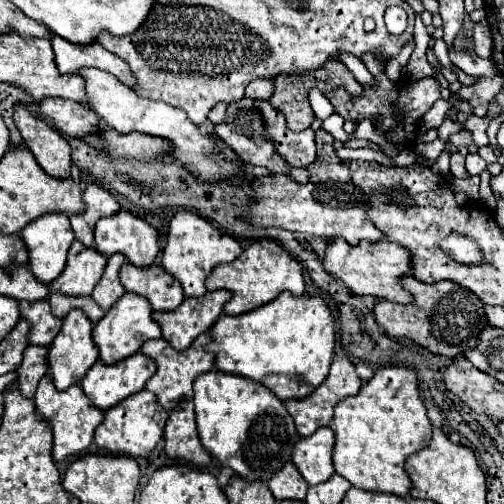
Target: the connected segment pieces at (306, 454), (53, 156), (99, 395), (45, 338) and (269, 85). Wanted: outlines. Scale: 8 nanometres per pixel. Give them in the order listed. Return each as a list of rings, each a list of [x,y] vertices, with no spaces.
[[[321,427],[309,437],[301,437],[293,447],[293,463],[309,485],[319,485],[335,475],[331,453],[333,453],[333,431]]]
[[[17,107],[13,119],[25,141],[25,147],[35,155],[43,171],[57,179],[71,177],[71,145],[25,107]]]
[[[135,353],[125,361],[105,365],[97,361],[81,381],[87,399],[105,411],[125,397],[139,393],[147,379],[155,373],[155,363],[143,353]]]
[[[47,299],[37,303],[19,303],[21,317],[31,325],[29,329],[29,345],[47,347],[55,339],[61,329],[61,319],[51,315],[51,307]]]
[[[257,79],[247,85],[245,97],[249,99],[269,99],[273,93],[273,79]]]

